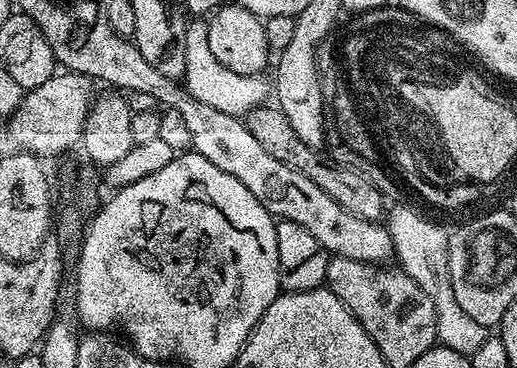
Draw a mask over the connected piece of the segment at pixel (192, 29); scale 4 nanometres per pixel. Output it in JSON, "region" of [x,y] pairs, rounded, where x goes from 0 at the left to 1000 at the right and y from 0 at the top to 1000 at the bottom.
{"region":[[[383,52],[369,54],[358,84],[358,198],[354,228],[360,226],[362,255],[373,261],[383,274],[406,285],[414,296],[443,313],[474,315],[485,296],[509,288],[522,258],[520,223],[513,220],[513,207],[468,204],[449,196],[437,177],[427,177],[426,166],[410,147],[410,133],[402,120],[402,90],[393,60]]]}

